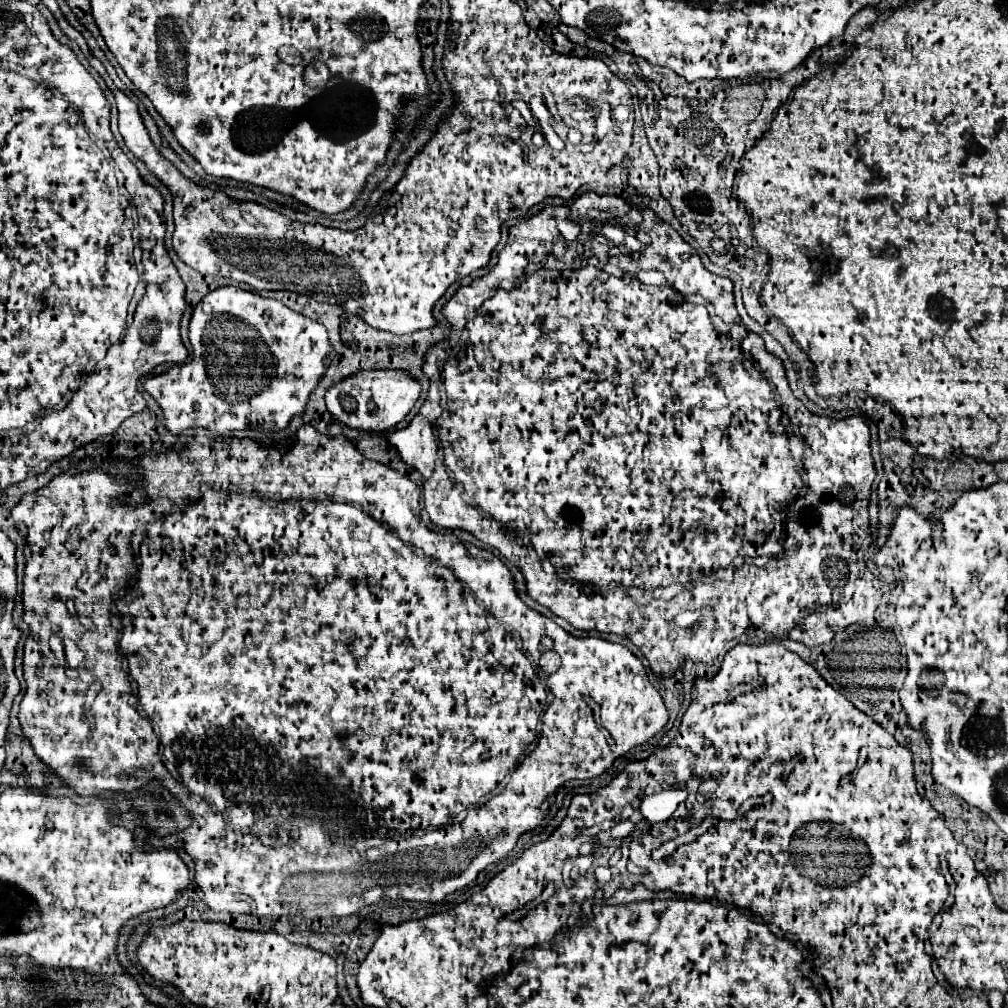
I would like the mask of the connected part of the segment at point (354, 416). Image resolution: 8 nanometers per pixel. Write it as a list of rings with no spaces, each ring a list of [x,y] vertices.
[[[372,370],[354,374],[326,392],[328,412],[352,430],[380,434],[380,420],[402,420],[420,396],[420,384],[408,370]]]

